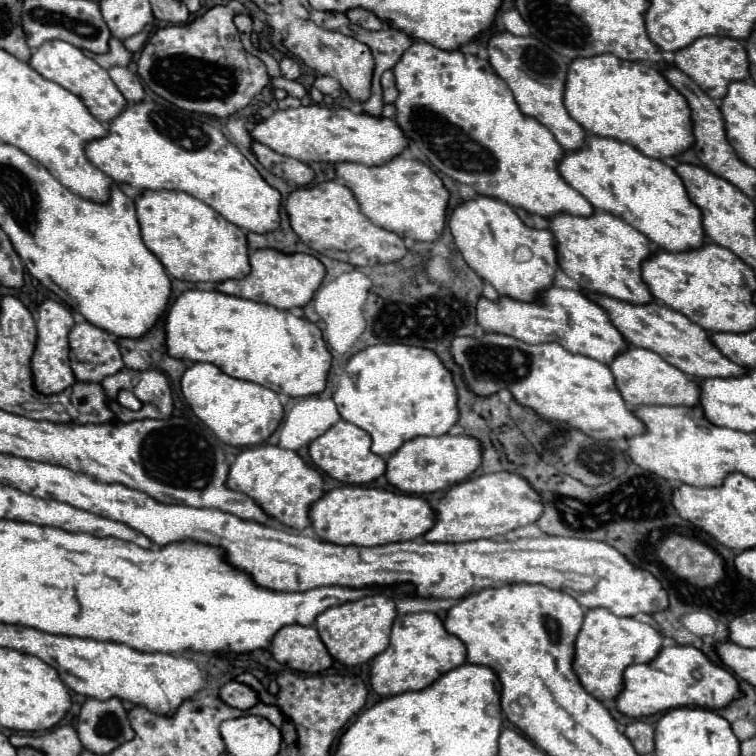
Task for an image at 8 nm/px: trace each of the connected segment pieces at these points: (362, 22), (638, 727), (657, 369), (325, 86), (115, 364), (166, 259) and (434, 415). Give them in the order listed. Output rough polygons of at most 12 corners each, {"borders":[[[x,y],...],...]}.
{"borders":[[[362,7],[346,11],[352,23],[378,31],[384,27],[372,11]],[[634,721],[624,733],[638,755],[654,753],[654,725]],[[628,347],[610,369],[630,407],[700,403],[700,383]],[[316,77],[314,87],[324,95],[338,97],[340,85],[332,77]],[[88,321],[70,331],[70,365],[94,383],[124,369],[114,337]],[[140,191],[142,241],[174,279],[250,273],[246,231],[182,191]],[[382,343],[350,357],[344,421],[388,457],[446,435],[458,393],[440,357]]]}

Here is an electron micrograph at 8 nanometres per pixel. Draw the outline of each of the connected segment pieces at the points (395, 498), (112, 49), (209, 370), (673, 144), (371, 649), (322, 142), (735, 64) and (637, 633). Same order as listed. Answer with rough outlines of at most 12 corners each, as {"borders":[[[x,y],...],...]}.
{"borders":[[[344,485],[310,507],[316,535],[374,547],[422,537],[416,495]],[[110,39],[108,51],[102,55],[84,51],[100,67],[126,67],[132,53],[118,41]],[[212,363],[182,375],[196,417],[234,447],[264,443],[284,407]],[[574,59],[564,103],[652,159],[694,145],[686,97],[650,63]],[[386,595],[316,617],[328,653],[362,665],[382,653],[396,617]],[[308,105],[252,139],[298,161],[384,165],[408,147],[388,117]],[[700,37],[674,65],[714,101],[750,77],[744,43]],[[588,609],[574,671],[606,703],[624,669],[650,663],[662,635],[632,617]]]}

